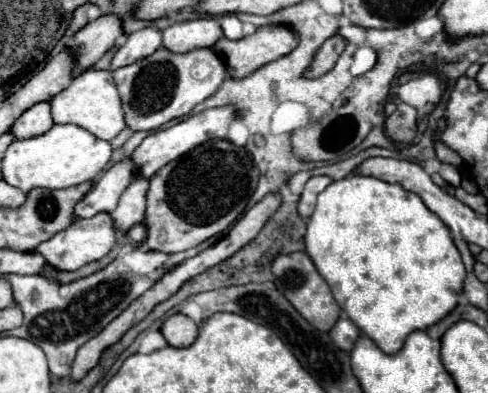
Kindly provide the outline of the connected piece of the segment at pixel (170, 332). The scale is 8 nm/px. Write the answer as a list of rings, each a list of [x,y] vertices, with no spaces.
[[[175,313],[169,319],[165,319],[161,327],[161,333],[171,347],[189,347],[197,339],[197,331],[197,323],[181,313]]]

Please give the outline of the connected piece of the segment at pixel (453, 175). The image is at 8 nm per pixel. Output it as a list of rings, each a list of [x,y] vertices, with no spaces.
[[[441,163],[441,169],[439,169],[439,173],[441,173],[441,177],[443,177],[447,183],[451,183],[453,187],[459,187],[459,183],[461,183],[461,177],[459,177],[459,169],[457,169],[455,165]]]

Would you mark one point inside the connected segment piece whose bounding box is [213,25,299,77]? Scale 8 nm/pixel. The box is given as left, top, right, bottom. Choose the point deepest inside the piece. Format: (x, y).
(268, 43)

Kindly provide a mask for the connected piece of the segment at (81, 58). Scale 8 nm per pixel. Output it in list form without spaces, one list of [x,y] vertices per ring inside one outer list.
[[[101,15],[77,31],[73,35],[73,49],[77,53],[75,73],[83,73],[93,67],[115,45],[121,33],[123,27],[119,15]]]

